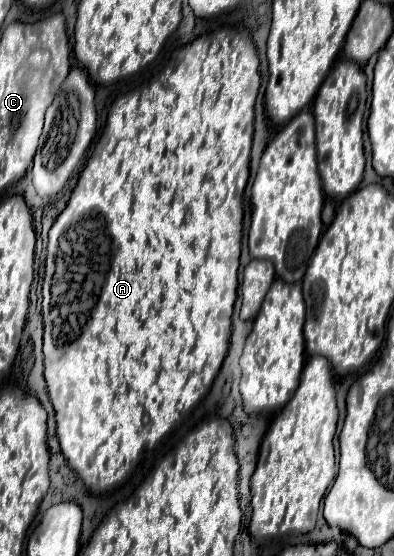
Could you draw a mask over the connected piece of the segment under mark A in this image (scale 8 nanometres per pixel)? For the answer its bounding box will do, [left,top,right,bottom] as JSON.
[42,32,260,492]

